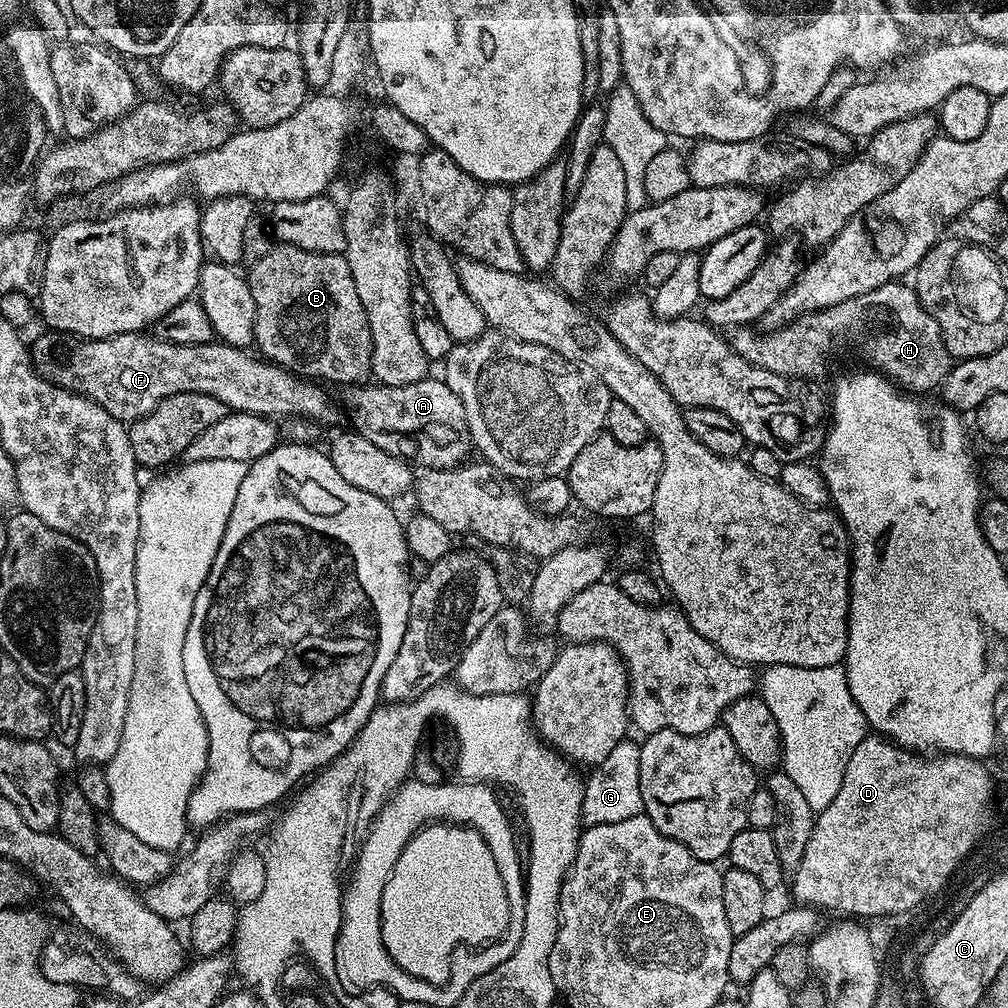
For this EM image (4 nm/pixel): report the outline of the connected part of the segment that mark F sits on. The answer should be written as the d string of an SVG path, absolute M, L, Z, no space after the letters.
M127 332L105 340L80 338L77 344L72 344L72 360L68 360L68 356L64 356L64 360L60 360L60 344L52 344L52 340L45 340L42 334L37 335L34 340L30 344L30 355L41 376L45 376L47 380L57 384L60 388L90 398L98 406L102 406L102 410L106 410L106 414L110 414L116 420L125 422L141 420L143 416L150 414L150 410L156 408L159 400L165 400L174 394L183 392L210 394L210 398L218 398L218 402L222 402L233 412L249 412L255 416L269 418L296 416L292 418L303 418L305 421L321 420L324 424L332 424L336 420L335 406L316 389L319 387L315 383L271 362L265 362L255 355L253 355L254 357L248 356L252 354L245 349L231 348L229 344L223 342L182 346L181 344L172 344L168 340L158 340L152 334Z

